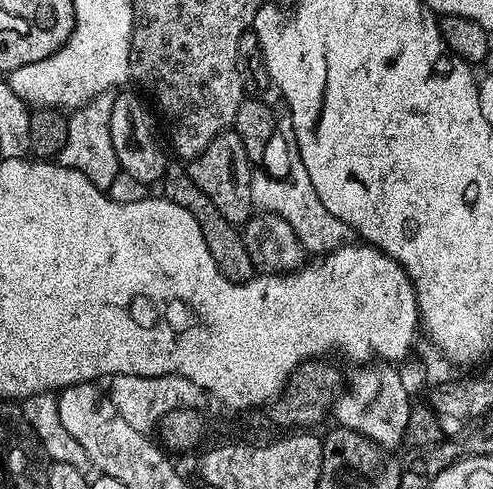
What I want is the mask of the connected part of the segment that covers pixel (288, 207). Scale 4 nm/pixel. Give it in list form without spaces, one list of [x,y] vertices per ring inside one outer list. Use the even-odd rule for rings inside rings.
[[[272,140],[269,146],[270,156],[275,156],[276,165],[272,167],[270,177],[267,173],[252,172],[251,187],[252,199],[260,210],[274,213],[293,229],[297,235],[300,245],[311,255],[322,255],[332,253],[340,249],[342,245],[352,240],[351,229],[341,219],[329,215],[325,211],[325,203],[317,199],[317,191],[313,191],[313,183],[309,183],[309,171],[305,171],[305,163],[301,163],[299,152],[295,150],[290,140]]]

